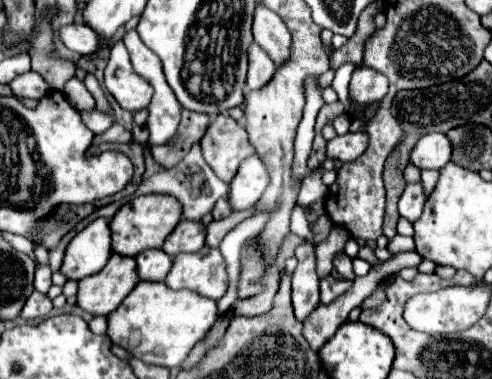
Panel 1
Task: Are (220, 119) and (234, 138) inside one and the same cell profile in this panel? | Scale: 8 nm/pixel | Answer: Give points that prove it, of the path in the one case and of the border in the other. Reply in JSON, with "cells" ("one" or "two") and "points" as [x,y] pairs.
{"cells":"one","points":[[228,128]]}

